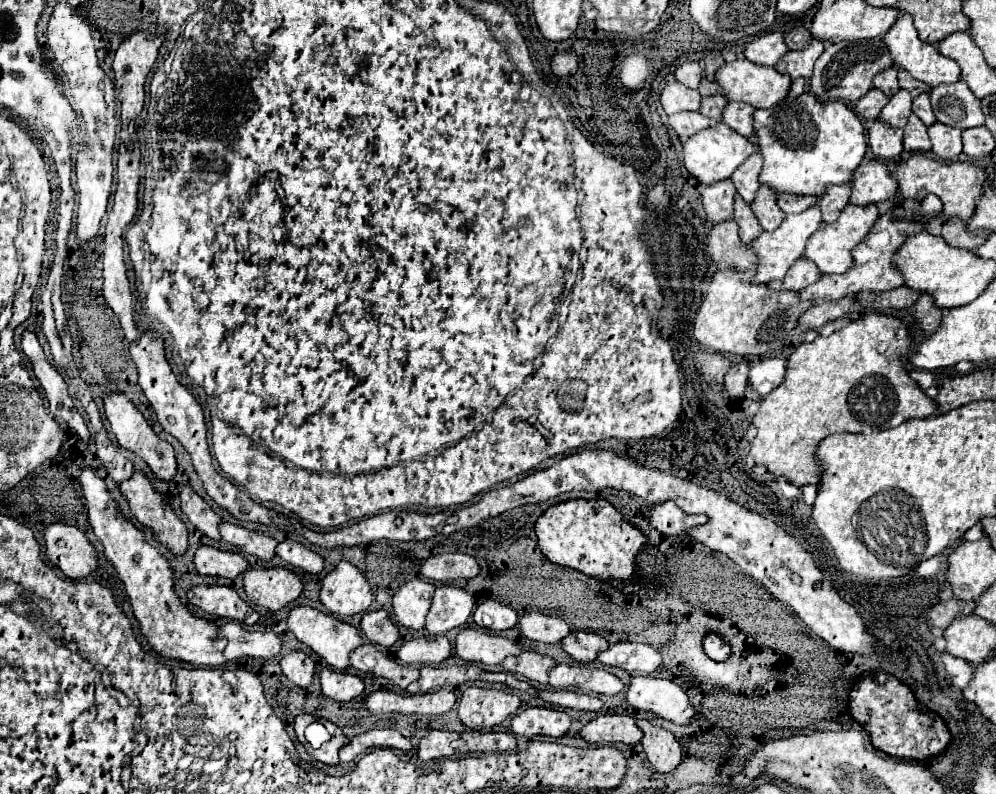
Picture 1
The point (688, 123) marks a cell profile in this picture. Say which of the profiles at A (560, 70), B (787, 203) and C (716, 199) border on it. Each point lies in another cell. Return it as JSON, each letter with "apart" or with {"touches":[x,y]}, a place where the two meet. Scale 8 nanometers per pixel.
{"A":"apart","B":"apart","C":"apart"}

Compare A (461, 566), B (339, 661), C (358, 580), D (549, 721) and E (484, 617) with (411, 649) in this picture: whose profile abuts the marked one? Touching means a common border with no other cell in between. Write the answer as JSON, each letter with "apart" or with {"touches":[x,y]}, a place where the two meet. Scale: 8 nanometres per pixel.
{"A":"apart","B":"apart","C":"apart","D":"apart","E":"apart"}

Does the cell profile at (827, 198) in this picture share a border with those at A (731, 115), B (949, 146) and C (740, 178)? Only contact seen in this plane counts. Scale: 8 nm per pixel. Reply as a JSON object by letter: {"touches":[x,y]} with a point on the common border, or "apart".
{"A":"apart","B":"apart","C":"apart"}

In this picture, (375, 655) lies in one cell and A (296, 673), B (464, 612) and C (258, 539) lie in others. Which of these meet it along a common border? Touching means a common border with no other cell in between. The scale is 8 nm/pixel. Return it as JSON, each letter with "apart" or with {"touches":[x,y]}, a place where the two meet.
{"A":"apart","B":"apart","C":"apart"}

